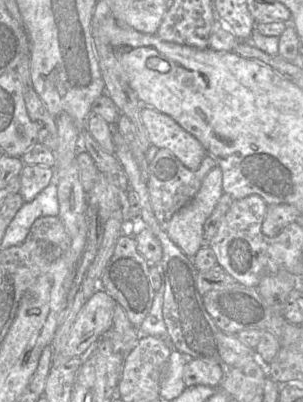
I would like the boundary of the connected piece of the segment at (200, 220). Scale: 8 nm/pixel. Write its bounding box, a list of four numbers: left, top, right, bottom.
[163,166,223,258]

